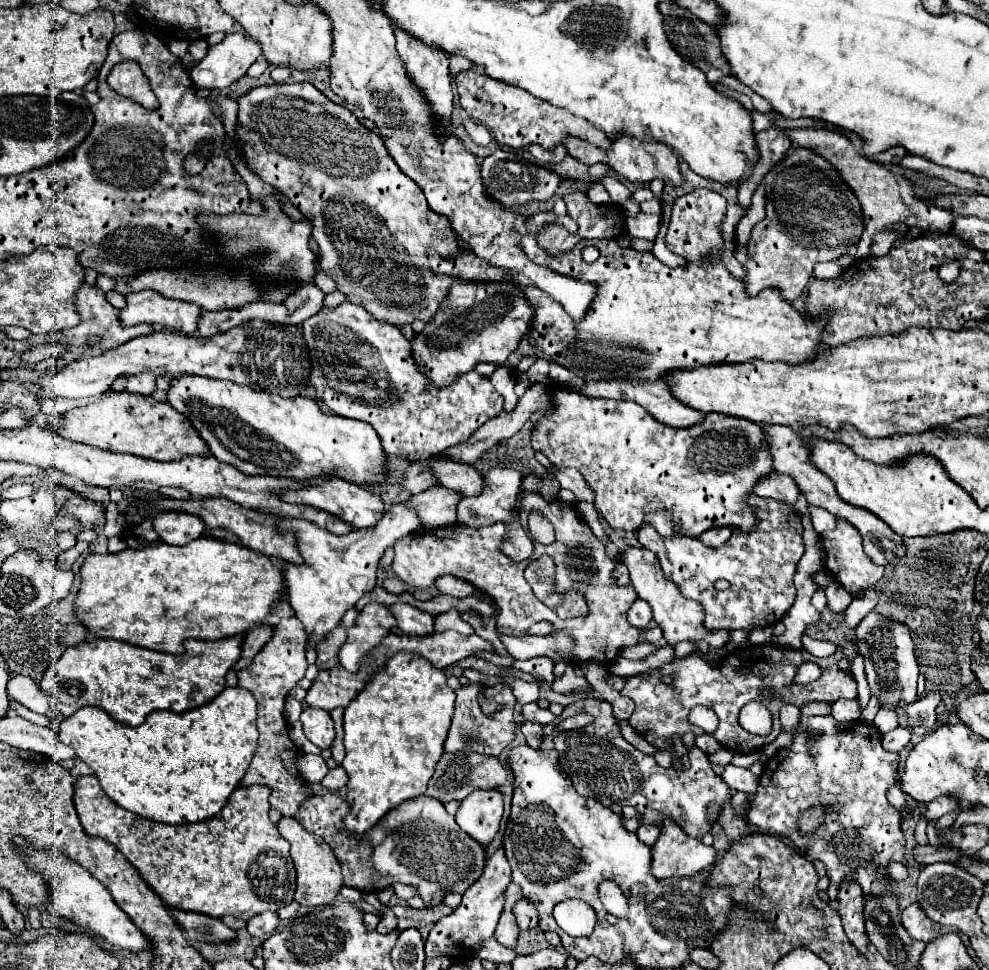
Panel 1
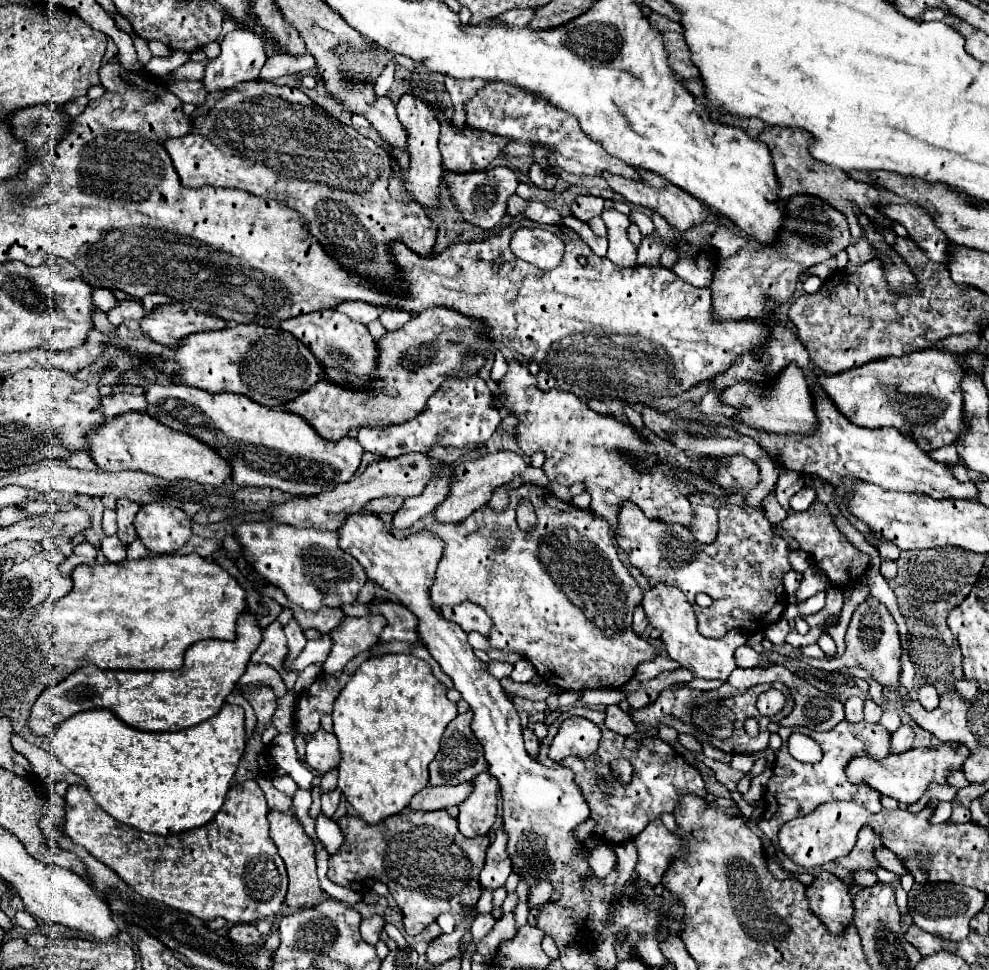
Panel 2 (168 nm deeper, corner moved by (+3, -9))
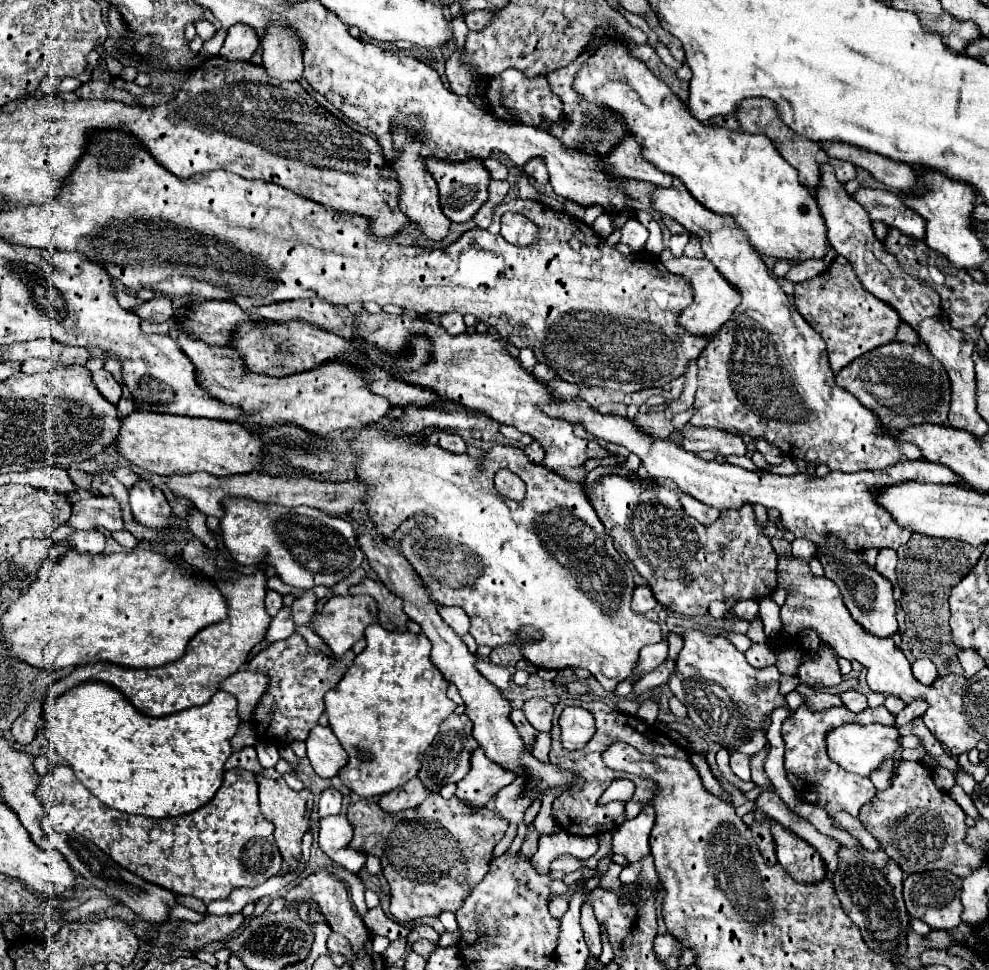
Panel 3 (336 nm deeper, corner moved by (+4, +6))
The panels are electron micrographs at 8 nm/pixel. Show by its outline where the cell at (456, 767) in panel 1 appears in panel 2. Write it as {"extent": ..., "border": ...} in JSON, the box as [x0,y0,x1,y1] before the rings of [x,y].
{"extent":[408,783,474,811],"border":[[[460,783],[460,785],[440,785],[440,787],[424,787],[420,793],[414,795],[408,809],[414,811],[436,811],[436,809],[448,809],[452,805],[460,805],[470,793],[474,783]]]}

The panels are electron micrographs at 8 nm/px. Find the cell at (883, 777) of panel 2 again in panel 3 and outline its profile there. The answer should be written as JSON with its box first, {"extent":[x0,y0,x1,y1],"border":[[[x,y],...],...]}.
{"extent":[825,724,899,776],"border":[[[841,724],[833,728],[829,734],[825,734],[825,744],[827,744],[827,754],[833,762],[837,762],[841,768],[847,772],[859,774],[859,776],[869,776],[873,770],[877,770],[885,758],[889,758],[899,742],[897,742],[897,728],[893,726],[883,726],[883,724]]]}

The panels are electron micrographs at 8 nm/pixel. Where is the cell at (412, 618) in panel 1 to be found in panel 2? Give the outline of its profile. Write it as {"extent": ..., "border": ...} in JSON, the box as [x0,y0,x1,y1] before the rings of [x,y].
{"extent":[378,603,420,643],"border":[[[378,603],[378,613],[386,617],[388,625],[386,629],[382,631],[380,639],[382,641],[410,641],[410,643],[416,643],[420,637],[416,633],[416,625],[418,625],[418,619],[412,611],[408,611],[408,607],[400,605],[400,603]]]}

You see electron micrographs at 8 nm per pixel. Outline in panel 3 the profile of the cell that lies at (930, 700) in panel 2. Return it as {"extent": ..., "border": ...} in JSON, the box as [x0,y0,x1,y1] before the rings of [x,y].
{"extent":[911,658,939,686],"border":[[[919,658],[919,660],[915,660],[915,662],[911,664],[911,672],[913,672],[915,680],[919,680],[919,682],[925,684],[925,686],[933,684],[933,680],[939,676],[935,664],[933,664],[929,658]]]}

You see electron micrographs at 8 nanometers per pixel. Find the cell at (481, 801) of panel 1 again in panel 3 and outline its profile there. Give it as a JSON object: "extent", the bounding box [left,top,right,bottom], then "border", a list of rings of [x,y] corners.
{"extent":[455,748,517,806],"border":[[[481,748],[471,754],[471,770],[457,784],[455,796],[469,806],[485,806],[503,786],[517,778],[515,772],[489,760]]]}

